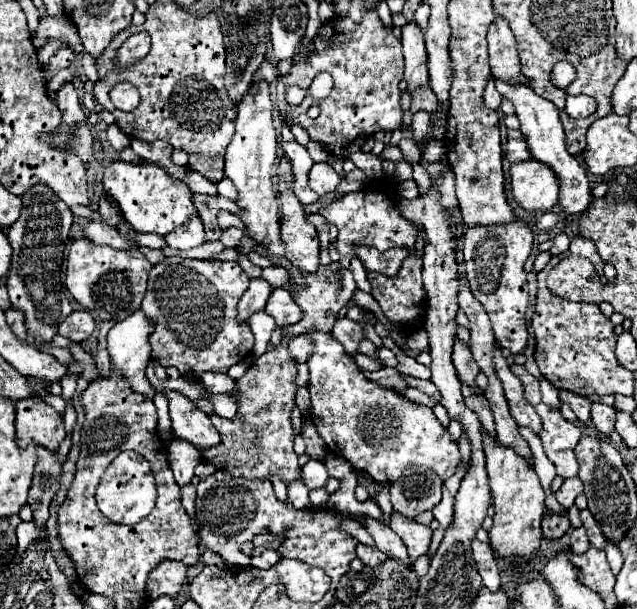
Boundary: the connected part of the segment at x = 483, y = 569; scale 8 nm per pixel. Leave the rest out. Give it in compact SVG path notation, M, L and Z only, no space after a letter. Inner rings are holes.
M477 539L471 541L471 549L473 549L473 559L477 565L479 575L483 577L483 585L489 591L499 591L499 569L497 569L497 561L493 555L493 549L489 547L489 543L481 543Z

